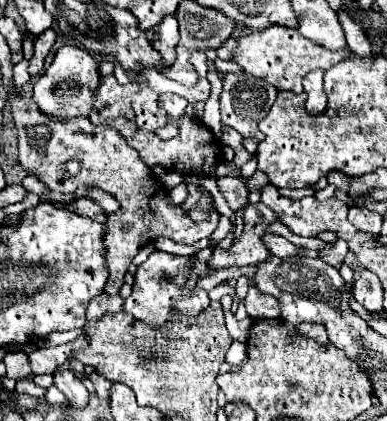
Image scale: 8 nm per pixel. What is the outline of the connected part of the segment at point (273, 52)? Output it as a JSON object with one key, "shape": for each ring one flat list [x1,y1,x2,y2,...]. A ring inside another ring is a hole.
{"shape":[[275,25,265,31,255,31,251,35,237,39,237,49,231,53,229,61,241,65,249,75,265,79,267,83,275,85,281,91,293,91,299,95,299,93,303,93,303,77,309,71,315,71,315,69,327,71,335,63,343,61,349,53,351,53,349,49,343,49,337,53,325,51,321,47,315,47,305,37,301,37,301,33,297,33,297,29],[281,47,285,47,285,51,281,51]]}

